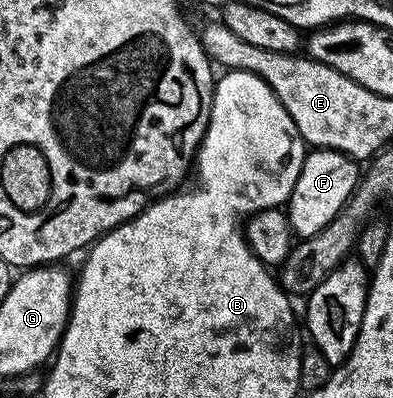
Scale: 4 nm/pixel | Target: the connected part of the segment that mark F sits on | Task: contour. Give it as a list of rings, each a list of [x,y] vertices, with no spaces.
[[[312,149],[307,157],[303,159],[303,167],[297,176],[297,184],[293,184],[291,197],[285,203],[285,213],[292,231],[300,239],[305,239],[317,232],[321,232],[321,228],[325,228],[325,224],[329,224],[341,212],[341,208],[347,203],[348,198],[355,190],[360,177],[360,163],[352,158],[350,154],[342,154],[336,150]]]

